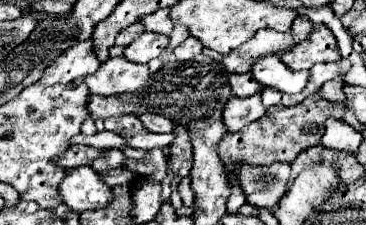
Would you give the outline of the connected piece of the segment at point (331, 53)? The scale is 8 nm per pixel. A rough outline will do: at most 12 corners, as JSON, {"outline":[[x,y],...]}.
{"outline":[[317,25],[305,41],[283,53],[293,71],[339,61],[329,27]]}

